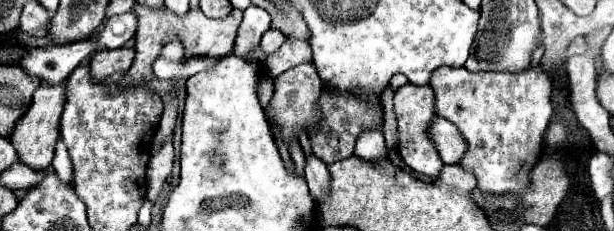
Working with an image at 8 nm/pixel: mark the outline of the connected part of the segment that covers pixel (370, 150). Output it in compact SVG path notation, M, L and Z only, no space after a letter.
M364 131L362 137L356 141L356 157L376 163L386 157L386 143L382 131Z

